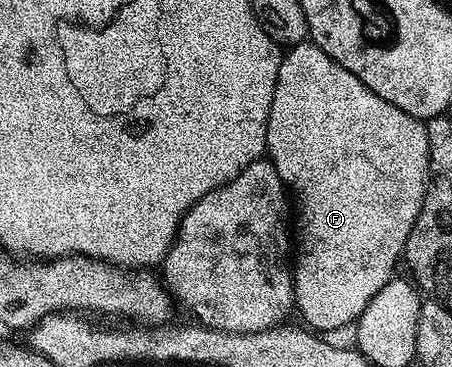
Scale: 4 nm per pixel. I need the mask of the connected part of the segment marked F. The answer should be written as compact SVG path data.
M306 39L281 58L265 148L295 202L296 312L301 312L306 321L302 322L313 331L356 321L379 289L395 277L393 268L402 260L415 219L421 213L429 180L429 136L424 124L375 95L347 67L335 63L327 51Z

